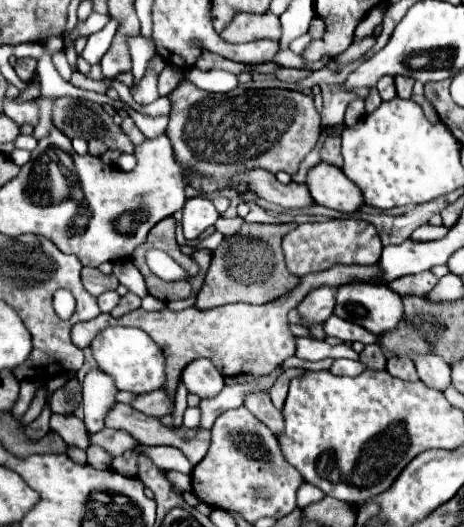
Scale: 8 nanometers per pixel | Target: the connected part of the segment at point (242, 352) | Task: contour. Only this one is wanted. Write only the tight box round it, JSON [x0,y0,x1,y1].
[72,265,382,399]

